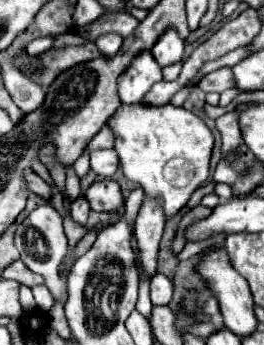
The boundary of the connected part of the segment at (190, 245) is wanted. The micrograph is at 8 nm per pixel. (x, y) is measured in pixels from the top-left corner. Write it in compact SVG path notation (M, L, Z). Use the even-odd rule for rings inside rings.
M215 234L212 238L204 241L188 242L182 252L176 255L176 258L179 261L187 260L192 256L205 251L211 246L224 242L225 238L227 238L227 234Z

